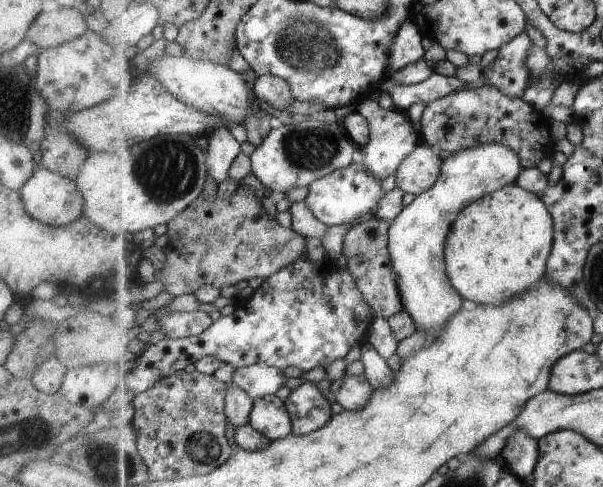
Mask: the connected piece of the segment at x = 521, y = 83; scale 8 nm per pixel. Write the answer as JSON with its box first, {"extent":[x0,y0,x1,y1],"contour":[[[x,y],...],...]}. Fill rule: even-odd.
{"extent":[482,31,532,98],"contour":[[[526,31],[502,46],[496,59],[482,72],[485,84],[496,86],[511,98],[523,96],[532,76],[531,69],[525,64],[532,46]]]}

